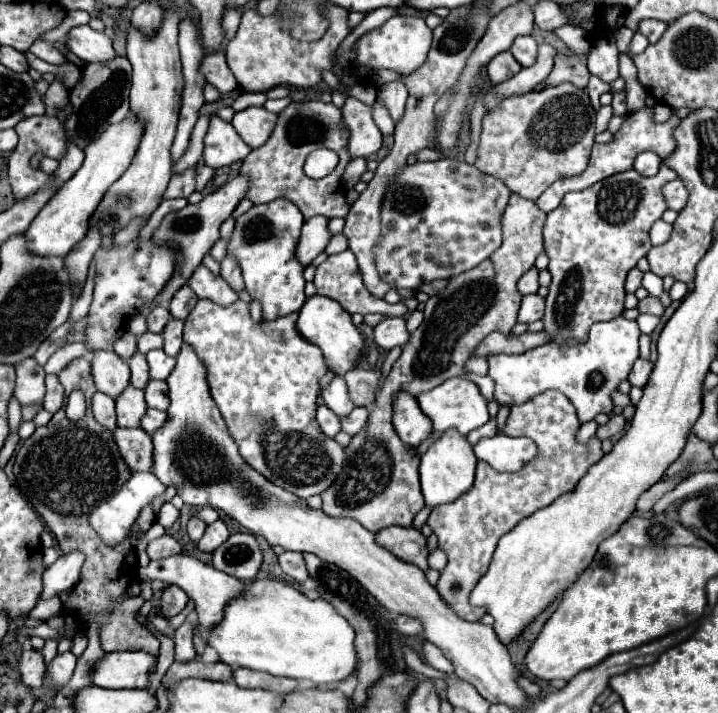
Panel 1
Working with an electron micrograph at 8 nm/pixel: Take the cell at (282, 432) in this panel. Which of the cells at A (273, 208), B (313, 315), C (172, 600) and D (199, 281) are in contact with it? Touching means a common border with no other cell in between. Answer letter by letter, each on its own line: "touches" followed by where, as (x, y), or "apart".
A: touches (279, 316)
B: touches (310, 342)
C: apart
D: touches (218, 303)

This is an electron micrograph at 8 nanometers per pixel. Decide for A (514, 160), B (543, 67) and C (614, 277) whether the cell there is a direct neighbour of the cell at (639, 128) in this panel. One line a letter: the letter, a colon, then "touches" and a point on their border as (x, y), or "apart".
A: touches (569, 176)
B: apart
C: touches (588, 187)

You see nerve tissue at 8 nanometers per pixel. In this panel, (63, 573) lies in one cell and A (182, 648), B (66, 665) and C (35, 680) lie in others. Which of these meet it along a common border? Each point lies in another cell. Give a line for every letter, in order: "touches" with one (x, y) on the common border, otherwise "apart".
A: apart
B: apart
C: apart

